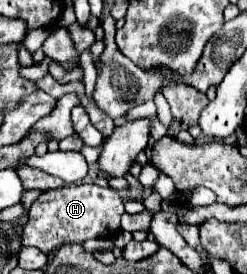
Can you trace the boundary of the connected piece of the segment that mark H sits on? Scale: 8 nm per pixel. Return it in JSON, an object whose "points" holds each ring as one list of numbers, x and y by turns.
{"points":[[82,184,45,191,31,205,29,221,21,233,21,241,23,247,37,247,51,255,63,243,83,243,95,237,115,237,123,213,123,199,111,188]]}

